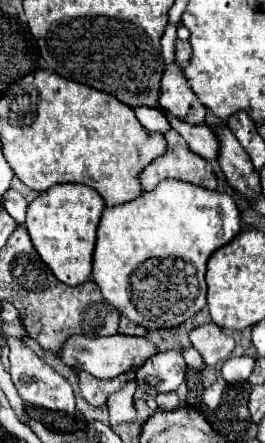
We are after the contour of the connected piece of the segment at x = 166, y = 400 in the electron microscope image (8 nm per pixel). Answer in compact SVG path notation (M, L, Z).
M168 393L168 395L158 395L158 407L160 409L176 409L178 407L178 403L180 403L180 399L176 397L176 393Z

